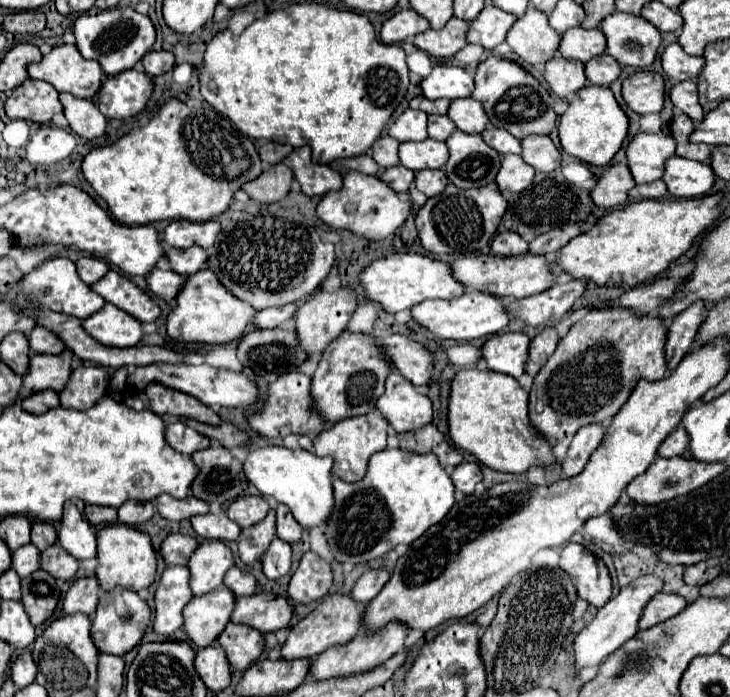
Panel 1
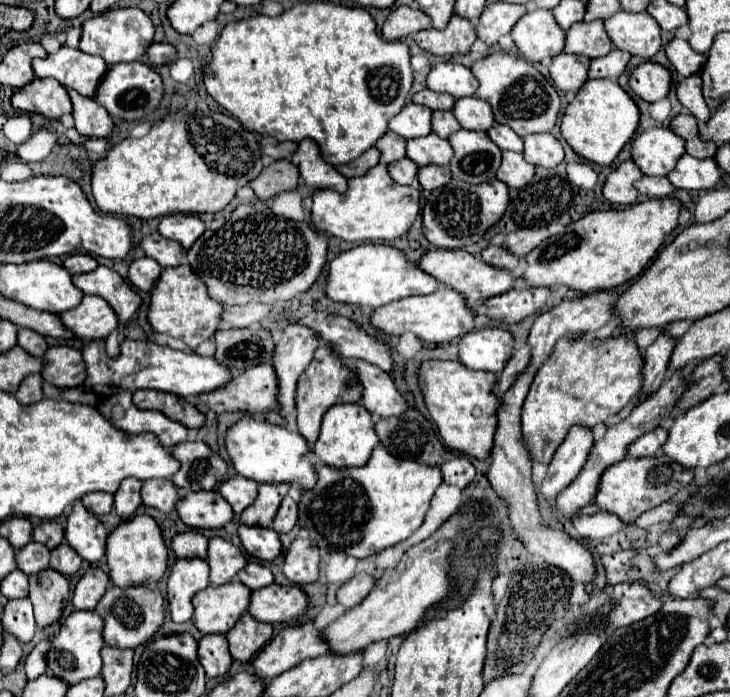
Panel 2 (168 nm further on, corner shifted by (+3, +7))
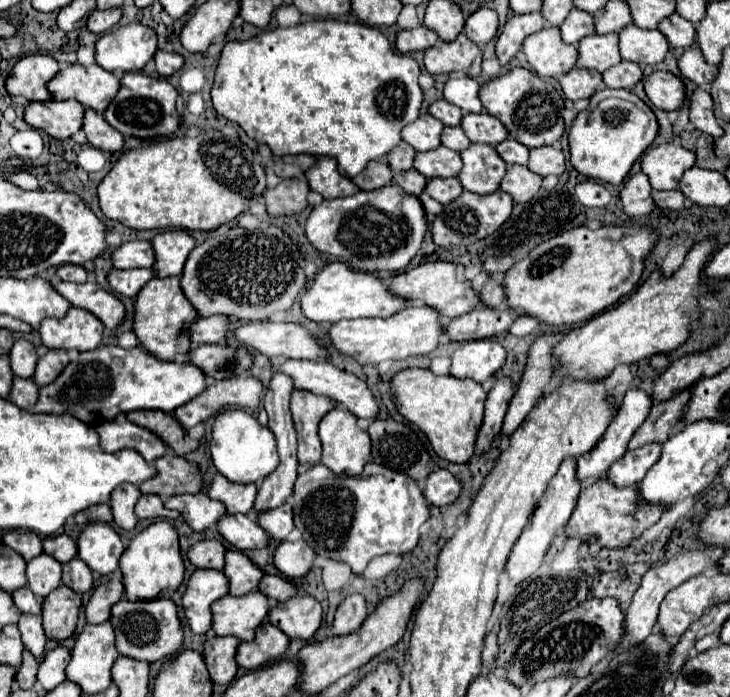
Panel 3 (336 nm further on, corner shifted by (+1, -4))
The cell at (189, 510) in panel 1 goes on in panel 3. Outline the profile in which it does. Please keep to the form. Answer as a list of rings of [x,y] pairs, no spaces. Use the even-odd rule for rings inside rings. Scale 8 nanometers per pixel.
[[[142,494],[138,504],[136,504],[136,516],[140,520],[146,520],[146,518],[164,518],[164,520],[170,520],[170,518],[176,518],[178,514],[164,508],[164,502],[160,496],[156,494]]]

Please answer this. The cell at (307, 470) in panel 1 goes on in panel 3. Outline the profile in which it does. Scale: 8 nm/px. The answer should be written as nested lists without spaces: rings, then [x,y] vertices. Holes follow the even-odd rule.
[[[228,410],[222,412],[212,428],[212,442],[210,442],[210,456],[214,466],[220,474],[236,484],[258,484],[274,468],[278,468],[278,450],[274,434],[260,426],[254,416],[244,410]]]

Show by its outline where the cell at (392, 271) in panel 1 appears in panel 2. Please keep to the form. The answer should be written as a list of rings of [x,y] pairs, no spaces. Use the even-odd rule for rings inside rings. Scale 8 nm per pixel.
[[[366,243],[352,247],[350,251],[344,251],[330,261],[324,295],[334,303],[364,305],[374,309],[410,295],[428,295],[436,289],[438,281],[434,277],[428,277],[424,271],[416,269],[416,265],[410,265],[402,251],[390,245]]]

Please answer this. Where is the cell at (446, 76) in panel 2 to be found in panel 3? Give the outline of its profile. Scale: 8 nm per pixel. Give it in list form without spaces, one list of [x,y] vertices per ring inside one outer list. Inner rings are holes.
[[[458,76],[456,80],[448,80],[444,86],[444,100],[448,100],[450,104],[458,106],[462,112],[482,112],[482,102],[478,98],[478,90],[480,90],[480,82],[470,78],[470,76]]]

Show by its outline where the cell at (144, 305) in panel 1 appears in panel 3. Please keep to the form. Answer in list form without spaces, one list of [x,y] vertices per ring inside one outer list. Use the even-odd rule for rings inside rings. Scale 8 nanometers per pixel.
[[[88,280],[84,284],[74,282],[56,282],[54,288],[76,308],[84,308],[98,316],[106,328],[116,330],[126,318],[124,304],[108,290],[104,290],[98,282]]]

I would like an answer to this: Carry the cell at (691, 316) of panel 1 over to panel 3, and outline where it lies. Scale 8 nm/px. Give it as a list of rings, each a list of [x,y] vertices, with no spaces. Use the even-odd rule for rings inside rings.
[[[632,388],[630,392],[626,392],[626,396],[622,400],[622,406],[618,410],[618,416],[612,420],[612,424],[608,426],[608,430],[604,432],[604,436],[600,438],[600,442],[590,452],[586,452],[586,454],[582,454],[578,458],[578,470],[576,470],[578,480],[598,478],[604,470],[608,470],[612,466],[612,462],[618,460],[626,452],[626,444],[630,442],[630,436],[634,436],[634,432],[638,430],[638,426],[646,420],[650,408],[652,408],[652,396],[650,396],[650,392],[646,392],[642,388]]]

